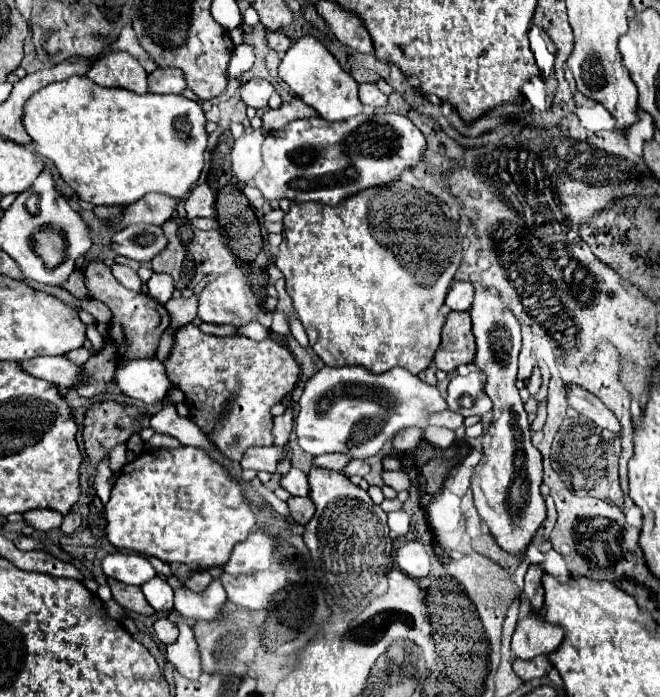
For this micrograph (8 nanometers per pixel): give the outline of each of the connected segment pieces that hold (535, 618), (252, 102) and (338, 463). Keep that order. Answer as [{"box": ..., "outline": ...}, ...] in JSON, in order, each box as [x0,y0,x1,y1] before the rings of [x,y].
[{"box":[512,614,564,660],"outline":[[[528,614],[512,636],[512,652],[520,660],[532,660],[532,656],[542,656],[556,646],[560,646],[564,630],[560,626],[546,624],[540,614]]]},{"box":[240,78,274,108],"outline":[[[252,78],[252,80],[248,80],[246,84],[242,84],[240,94],[242,94],[242,100],[246,102],[246,106],[266,108],[270,96],[274,94],[274,86],[272,86],[268,80]]]},{"box":[312,454,348,472],"outline":[[[322,454],[322,456],[316,456],[312,460],[312,466],[316,468],[324,468],[324,470],[334,470],[334,472],[342,472],[342,468],[348,464],[348,456],[344,454]]]}]

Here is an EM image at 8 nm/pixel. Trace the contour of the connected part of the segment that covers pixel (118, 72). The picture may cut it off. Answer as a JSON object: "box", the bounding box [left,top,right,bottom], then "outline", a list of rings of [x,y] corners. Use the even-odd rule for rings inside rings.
{"box":[86,50,148,94],"outline":[[[108,50],[98,56],[86,76],[106,88],[126,88],[136,94],[148,92],[144,68],[124,50]]]}

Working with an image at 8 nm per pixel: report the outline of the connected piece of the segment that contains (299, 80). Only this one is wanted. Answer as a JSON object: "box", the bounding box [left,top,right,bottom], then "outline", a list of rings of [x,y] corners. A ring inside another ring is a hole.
{"box":[278,36,362,122],"outline":[[[304,36],[288,48],[286,56],[282,58],[282,62],[278,66],[278,76],[280,76],[280,80],[284,80],[290,86],[290,90],[304,104],[314,108],[318,112],[318,116],[324,120],[340,122],[340,120],[348,120],[352,116],[362,114],[356,80],[346,70],[342,70],[340,64],[336,62],[336,58],[312,36]]]}

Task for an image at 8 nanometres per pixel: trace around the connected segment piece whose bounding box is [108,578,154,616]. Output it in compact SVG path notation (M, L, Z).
M108 578L108 586L112 590L114 600L122 608L126 608L130 612L136 612L136 614L142 614L142 616L152 616L154 614L152 606L146 602L146 598L144 598L144 594L138 586L126 586L126 584L122 584L118 580L112 580L112 578Z

